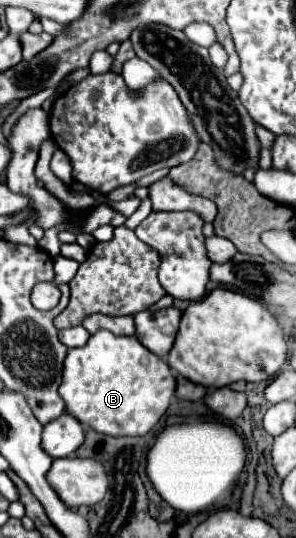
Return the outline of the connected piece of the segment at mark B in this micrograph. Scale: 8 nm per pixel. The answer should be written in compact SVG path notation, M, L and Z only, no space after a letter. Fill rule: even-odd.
M101 329L83 347L69 349L59 395L71 415L103 435L147 435L171 405L175 375L161 357L147 351L135 337L119 337Z

